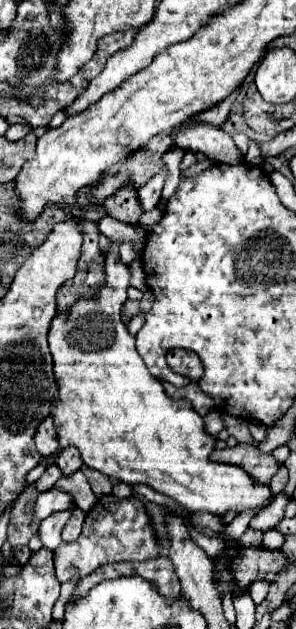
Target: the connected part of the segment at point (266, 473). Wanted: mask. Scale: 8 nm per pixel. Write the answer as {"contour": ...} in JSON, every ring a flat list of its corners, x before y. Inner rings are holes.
{"contour":[[238,443,236,447,226,447,226,449,214,449,210,455,210,461,216,463,228,463,228,465,238,465,242,467,254,481,268,485,270,479,278,471,278,463,272,455,260,453,258,447,254,445,242,445]]}

